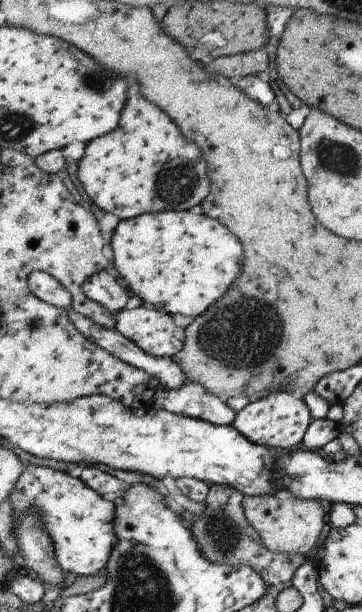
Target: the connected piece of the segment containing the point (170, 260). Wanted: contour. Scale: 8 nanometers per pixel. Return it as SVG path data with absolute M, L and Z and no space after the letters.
M201 206L186 212L162 211L146 213L141 217L122 220L114 230L112 247L115 252L115 263L112 270L120 276L122 281L133 292L143 299L144 304L157 307L172 315L181 314L196 319L206 314L218 298L224 298L224 292L240 274L240 262L244 252L240 252L238 238L228 232L218 220L208 218Z

